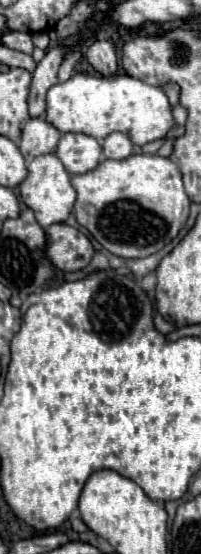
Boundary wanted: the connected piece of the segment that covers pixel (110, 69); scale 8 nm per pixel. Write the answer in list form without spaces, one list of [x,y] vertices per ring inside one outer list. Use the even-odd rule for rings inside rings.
[[[108,41],[90,43],[88,51],[86,51],[86,59],[104,77],[112,77],[118,71],[118,59],[116,59],[114,47]]]

